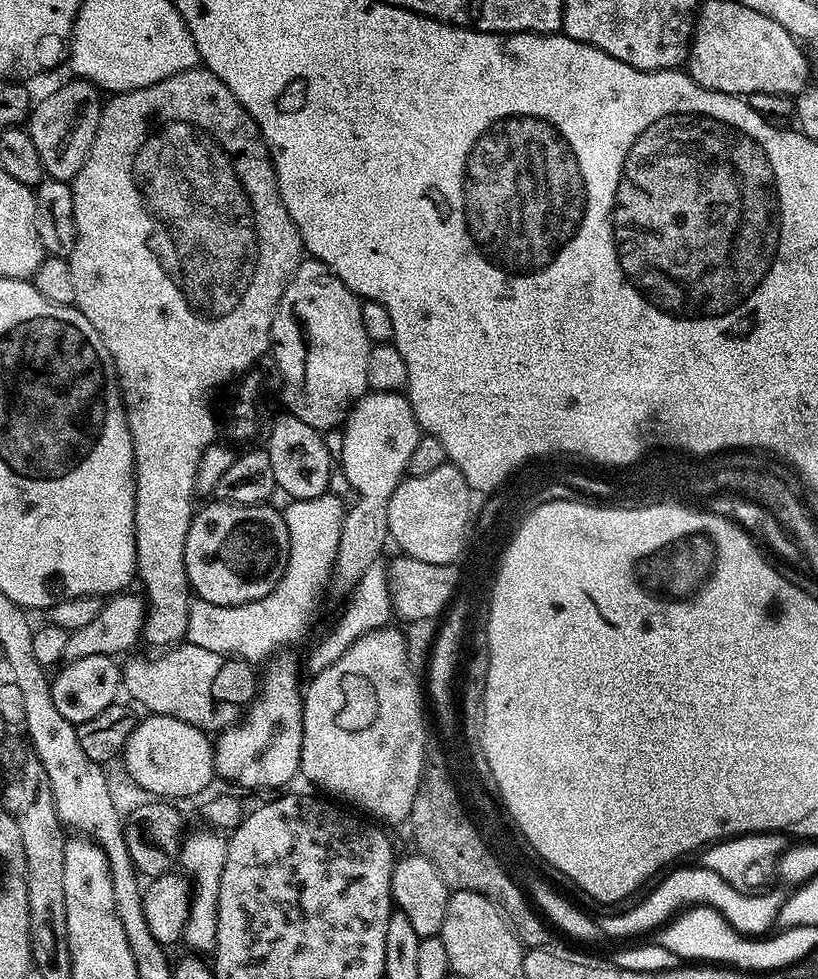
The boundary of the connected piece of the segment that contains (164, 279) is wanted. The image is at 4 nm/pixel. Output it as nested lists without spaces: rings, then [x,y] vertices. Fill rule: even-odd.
[[[197,66],[174,74],[170,78],[166,78],[157,84],[151,84],[145,88],[131,88],[129,92],[117,92],[111,97],[112,100],[103,105],[100,109],[100,121],[98,122],[98,130],[94,142],[90,146],[90,154],[86,158],[86,162],[82,166],[82,170],[78,170],[75,180],[71,181],[72,197],[74,198],[74,222],[76,223],[76,241],[72,247],[72,252],[67,256],[67,262],[70,266],[70,279],[74,281],[74,298],[76,299],[75,307],[79,308],[80,312],[88,319],[90,326],[94,326],[94,330],[98,330],[98,334],[102,338],[102,342],[106,346],[106,350],[112,359],[112,365],[116,367],[116,379],[120,386],[120,395],[124,402],[124,417],[128,419],[128,429],[130,430],[130,438],[134,446],[134,462],[136,463],[136,493],[134,494],[134,542],[136,543],[136,576],[138,580],[144,583],[142,589],[143,595],[146,597],[146,615],[144,617],[144,630],[142,633],[143,643],[149,644],[150,647],[156,648],[152,650],[167,650],[183,641],[188,635],[186,630],[186,622],[188,621],[188,606],[190,603],[190,589],[188,587],[188,575],[186,574],[186,562],[184,555],[186,554],[186,534],[192,525],[192,517],[194,515],[194,507],[192,503],[198,499],[196,491],[196,475],[198,474],[198,462],[202,458],[202,454],[207,450],[212,443],[217,439],[216,436],[216,416],[212,413],[212,399],[216,396],[216,391],[219,390],[223,384],[231,382],[235,376],[243,377],[249,371],[248,367],[259,358],[260,355],[267,353],[270,348],[270,341],[272,339],[272,319],[276,313],[278,302],[282,298],[282,294],[286,290],[286,286],[290,282],[290,278],[296,272],[296,267],[300,265],[302,257],[305,255],[304,243],[300,240],[298,230],[294,226],[294,222],[290,218],[290,214],[286,214],[286,206],[282,206],[282,198],[278,190],[278,182],[276,181],[276,171],[272,165],[272,156],[268,152],[267,146],[264,144],[264,139],[260,133],[260,127],[254,122],[254,118],[250,118],[250,114],[238,102],[238,98],[234,98],[234,94],[230,94],[230,90],[226,90],[226,82],[222,82],[222,78],[218,78],[210,69],[203,66]]]

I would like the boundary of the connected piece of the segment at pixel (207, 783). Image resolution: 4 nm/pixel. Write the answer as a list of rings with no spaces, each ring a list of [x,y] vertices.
[[[148,714],[137,723],[122,753],[123,771],[144,790],[159,798],[196,796],[211,786],[216,776],[216,754],[208,732],[178,718]]]

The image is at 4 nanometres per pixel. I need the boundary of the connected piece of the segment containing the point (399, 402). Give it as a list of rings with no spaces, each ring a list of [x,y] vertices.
[[[369,391],[352,405],[343,425],[342,453],[338,457],[338,468],[345,478],[349,480],[351,491],[360,492],[356,501],[344,513],[344,524],[341,526],[341,540],[338,542],[336,561],[333,562],[331,583],[340,588],[350,588],[364,576],[368,568],[377,563],[384,543],[388,544],[390,537],[387,526],[387,503],[391,495],[403,480],[408,471],[408,459],[414,446],[418,446],[422,429],[416,420],[416,413],[407,395],[398,392]]]

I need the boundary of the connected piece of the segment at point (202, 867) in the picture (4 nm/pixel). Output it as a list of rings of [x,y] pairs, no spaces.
[[[189,831],[183,837],[178,853],[178,864],[181,864],[179,867],[182,869],[183,875],[187,876],[190,881],[192,894],[192,904],[188,907],[188,921],[184,927],[182,940],[185,945],[188,943],[192,947],[189,949],[196,954],[211,953],[216,946],[218,886],[222,878],[222,866],[226,862],[226,850],[228,849],[225,837],[219,831],[204,831],[208,832],[190,833],[191,831]]]

